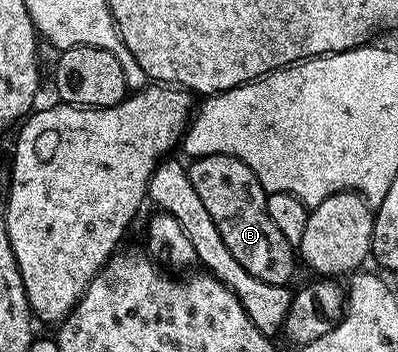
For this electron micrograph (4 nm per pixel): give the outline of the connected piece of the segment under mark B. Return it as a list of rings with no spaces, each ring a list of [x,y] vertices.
[[[207,155],[201,159],[192,159],[187,164],[190,185],[198,192],[202,205],[210,212],[210,221],[218,233],[222,233],[222,241],[226,241],[226,249],[234,253],[238,265],[250,273],[250,277],[258,277],[258,281],[266,281],[266,285],[291,284],[292,274],[298,267],[298,255],[294,245],[282,237],[278,225],[270,218],[266,209],[269,192],[254,177],[250,165],[238,161],[238,157],[229,155]]]

